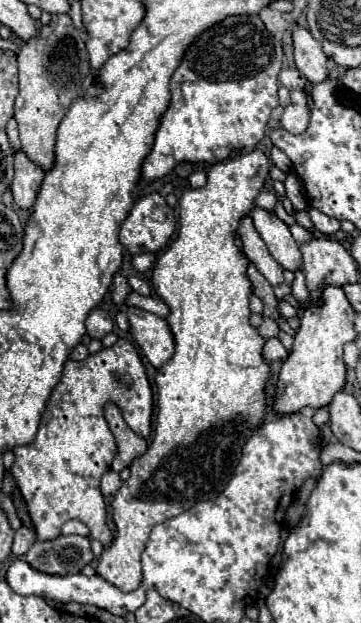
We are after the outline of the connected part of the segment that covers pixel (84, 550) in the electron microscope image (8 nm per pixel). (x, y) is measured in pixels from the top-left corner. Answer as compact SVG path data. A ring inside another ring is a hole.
M59 536L55 540L45 540L45 542L35 542L29 552L25 554L25 562L45 574L77 574L83 570L83 566L91 564L95 560L95 556L91 554L89 548L89 540L85 536Z

